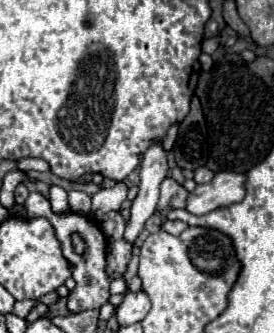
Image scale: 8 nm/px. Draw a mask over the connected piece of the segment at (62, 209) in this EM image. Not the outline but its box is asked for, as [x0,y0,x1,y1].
[49,186,71,214]

